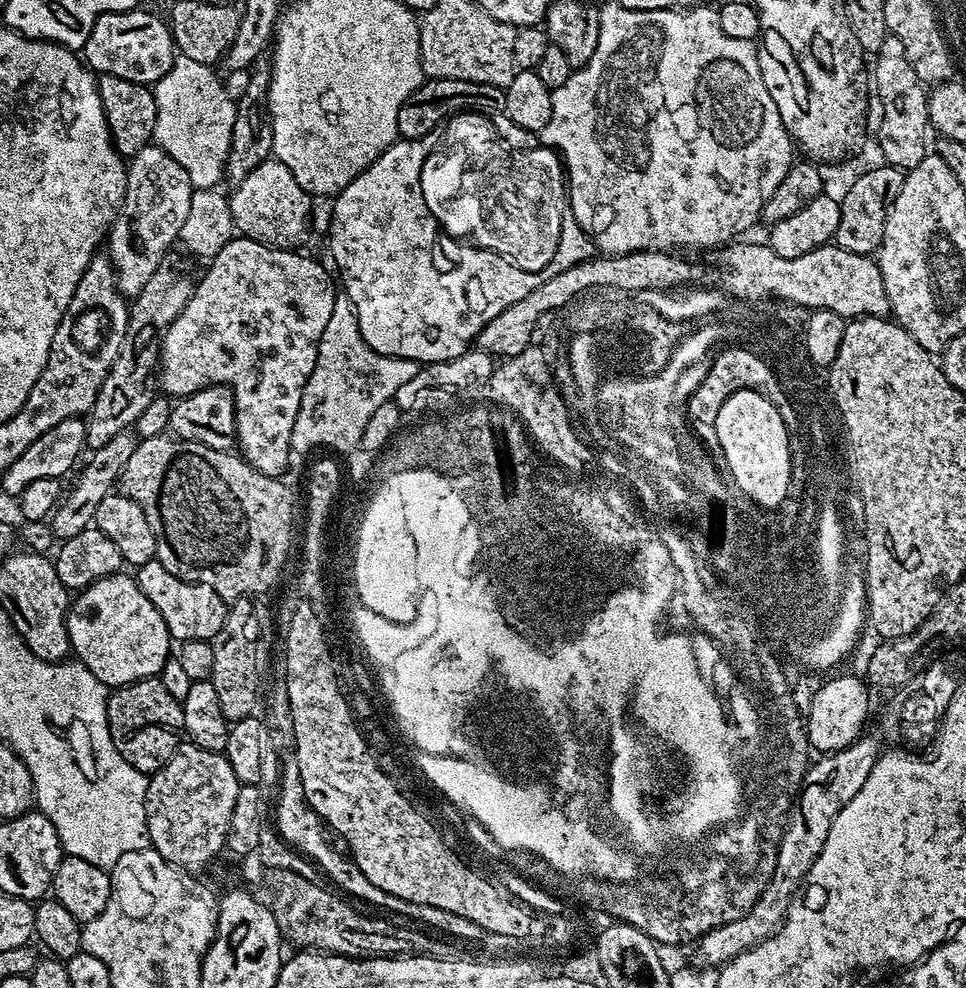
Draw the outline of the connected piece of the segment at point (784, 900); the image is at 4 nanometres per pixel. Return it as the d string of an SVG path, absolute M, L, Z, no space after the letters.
M850 746L837 752L821 755L817 764L816 761L809 763L808 772L803 780L806 790L800 790L797 793L791 812L788 814L778 852L778 867L773 872L772 880L762 890L761 896L744 917L737 918L729 924L712 928L700 937L695 945L695 948L697 947L695 960L697 965L723 966L738 954L745 952L746 949L761 944L783 923L783 917L788 912L788 904L792 900L792 895L796 892L801 880L804 879L805 873L802 868L808 872L812 865L808 860L808 810L812 810L814 816L826 812L826 792L824 792L824 784L828 784L826 778L840 778L842 776L842 762L854 762L852 752L846 750L850 750Z

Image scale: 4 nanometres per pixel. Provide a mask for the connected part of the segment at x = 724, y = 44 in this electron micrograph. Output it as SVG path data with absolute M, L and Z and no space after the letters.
M618 2L603 5L600 8L598 47L594 50L594 58L590 58L586 66L575 69L562 86L552 89L552 117L538 133L539 143L555 150L566 169L566 196L578 226L582 226L584 233L592 237L593 245L599 251L601 248L601 253L609 256L694 247L715 249L743 237L740 235L747 228L758 224L766 198L774 194L778 182L786 178L786 170L790 170L794 163L794 141L778 114L778 106L774 106L774 98L770 98L770 90L766 90L766 82L762 82L757 45L751 40L722 34L715 7L682 8L630 10Z

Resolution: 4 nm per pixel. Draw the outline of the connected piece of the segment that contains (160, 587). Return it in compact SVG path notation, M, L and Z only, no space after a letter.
M157 559L139 565L134 575L142 594L146 594L146 598L150 598L158 614L162 614L168 627L169 637L173 641L207 640L211 642L216 639L216 635L222 630L225 618L228 617L230 608L210 586L195 584L184 580L181 576L170 574L170 570L166 570L166 566L162 566Z

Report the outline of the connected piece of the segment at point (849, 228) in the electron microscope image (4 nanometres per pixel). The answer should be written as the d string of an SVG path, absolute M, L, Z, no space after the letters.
M881 163L881 168L868 168L839 197L840 217L836 231L835 245L842 250L850 250L854 254L872 256L882 242L882 234L886 230L886 214L890 214L890 206L894 206L894 198L898 198L898 190L902 190L905 173L891 164Z

